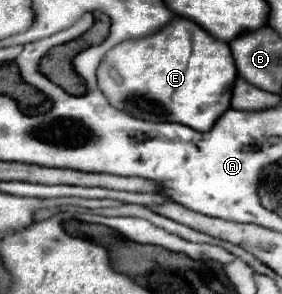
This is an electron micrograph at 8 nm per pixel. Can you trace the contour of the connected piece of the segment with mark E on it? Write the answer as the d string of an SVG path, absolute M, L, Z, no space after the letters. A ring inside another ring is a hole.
M177 16L163 30L147 38L127 40L111 48L97 70L97 78L99 78L99 88L103 90L107 100L115 108L129 112L135 118L143 118L151 122L179 122L179 124L187 124L197 132L207 132L221 118L221 114L231 106L231 94L233 94L237 70L231 58L229 44L213 38L199 24Z

